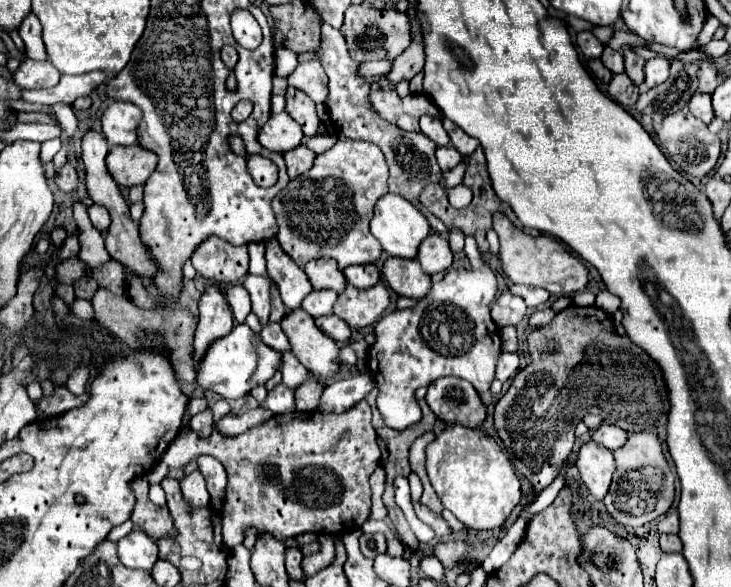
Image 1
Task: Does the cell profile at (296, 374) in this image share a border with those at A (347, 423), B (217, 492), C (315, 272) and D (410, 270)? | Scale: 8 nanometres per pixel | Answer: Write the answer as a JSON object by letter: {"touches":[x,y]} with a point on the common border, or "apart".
{"A":"apart","B":"apart","C":"apart","D":"apart"}

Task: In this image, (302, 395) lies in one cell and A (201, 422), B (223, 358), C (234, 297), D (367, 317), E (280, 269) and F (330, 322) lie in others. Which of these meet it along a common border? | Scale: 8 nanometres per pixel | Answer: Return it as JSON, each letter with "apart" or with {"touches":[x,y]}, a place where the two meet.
{"A":"apart","B":"apart","C":"apart","D":"apart","E":"apart","F":"apart"}

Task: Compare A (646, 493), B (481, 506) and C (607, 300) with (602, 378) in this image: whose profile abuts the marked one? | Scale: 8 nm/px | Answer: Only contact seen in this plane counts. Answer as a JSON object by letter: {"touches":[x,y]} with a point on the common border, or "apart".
{"A":{"touches":[644,430]},"B":{"touches":[506,455]},"C":{"touches":[604,311]}}

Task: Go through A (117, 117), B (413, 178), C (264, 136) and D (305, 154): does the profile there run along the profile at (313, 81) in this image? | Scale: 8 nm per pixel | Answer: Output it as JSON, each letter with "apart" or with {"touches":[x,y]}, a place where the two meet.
{"A":"apart","B":{"touches":[323,71]},"C":"apart","D":"apart"}

